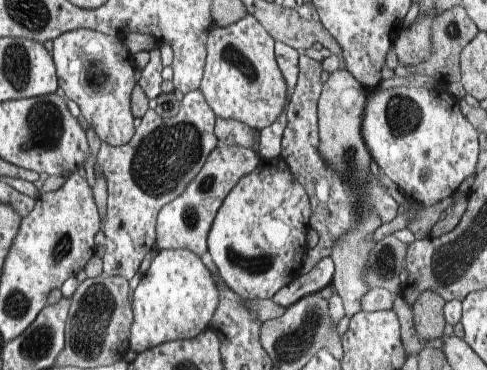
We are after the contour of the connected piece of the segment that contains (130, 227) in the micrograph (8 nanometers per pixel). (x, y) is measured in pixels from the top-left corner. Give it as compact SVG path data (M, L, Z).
M202 91L184 94L175 117L162 118L148 108L141 124L128 144L112 146L101 143L97 154L97 169L107 183L107 214L103 229L105 256L103 275L119 275L133 279L141 261L155 245L155 221L164 205L179 197L201 171L208 157L220 144L215 134L216 113Z

